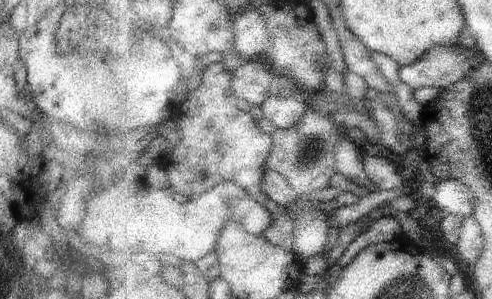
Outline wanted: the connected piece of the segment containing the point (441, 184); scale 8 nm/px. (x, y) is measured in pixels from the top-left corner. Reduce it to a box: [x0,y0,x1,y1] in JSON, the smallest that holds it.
[427,180,476,216]

